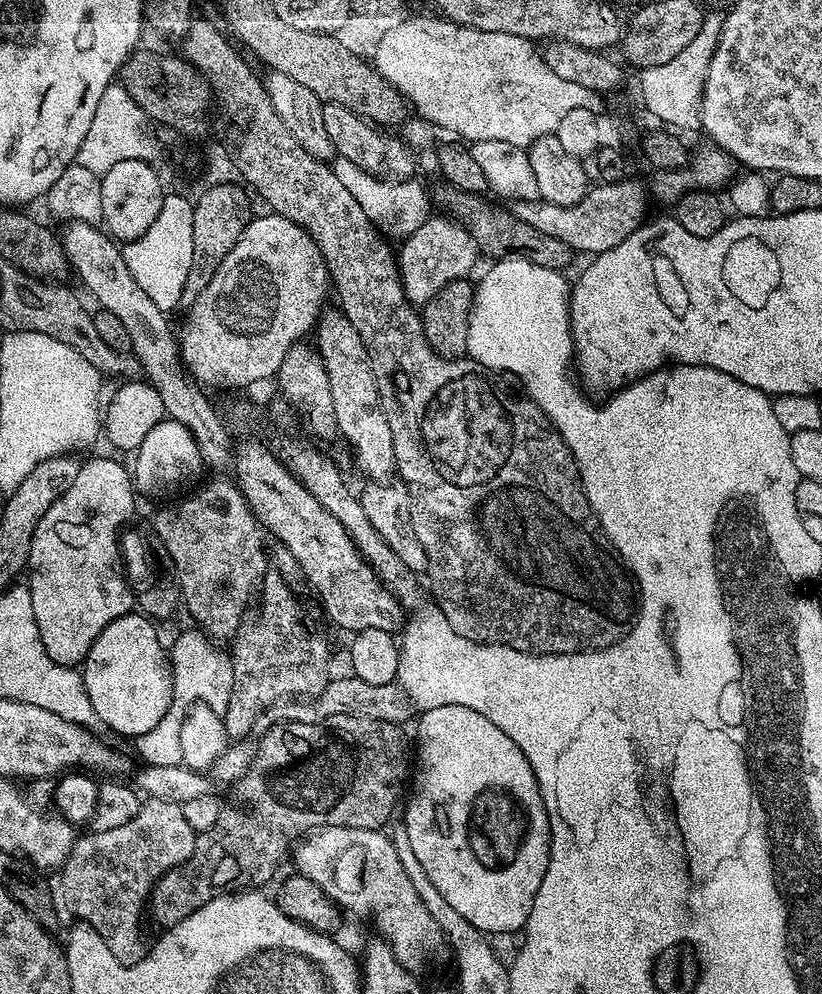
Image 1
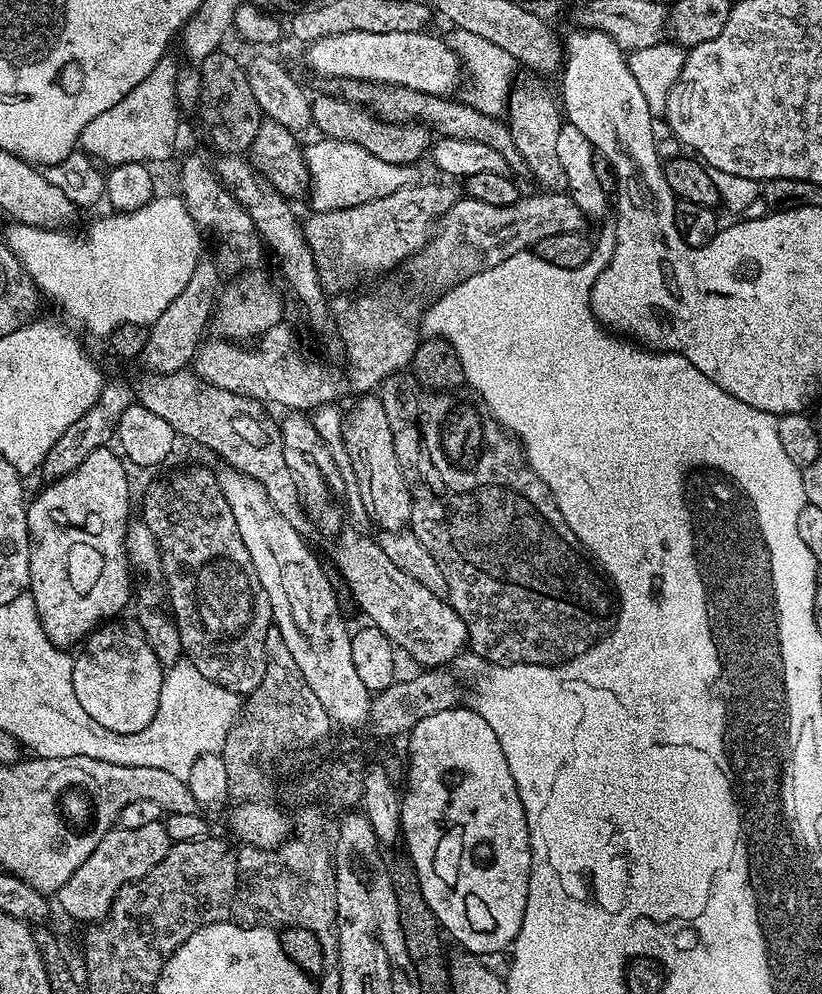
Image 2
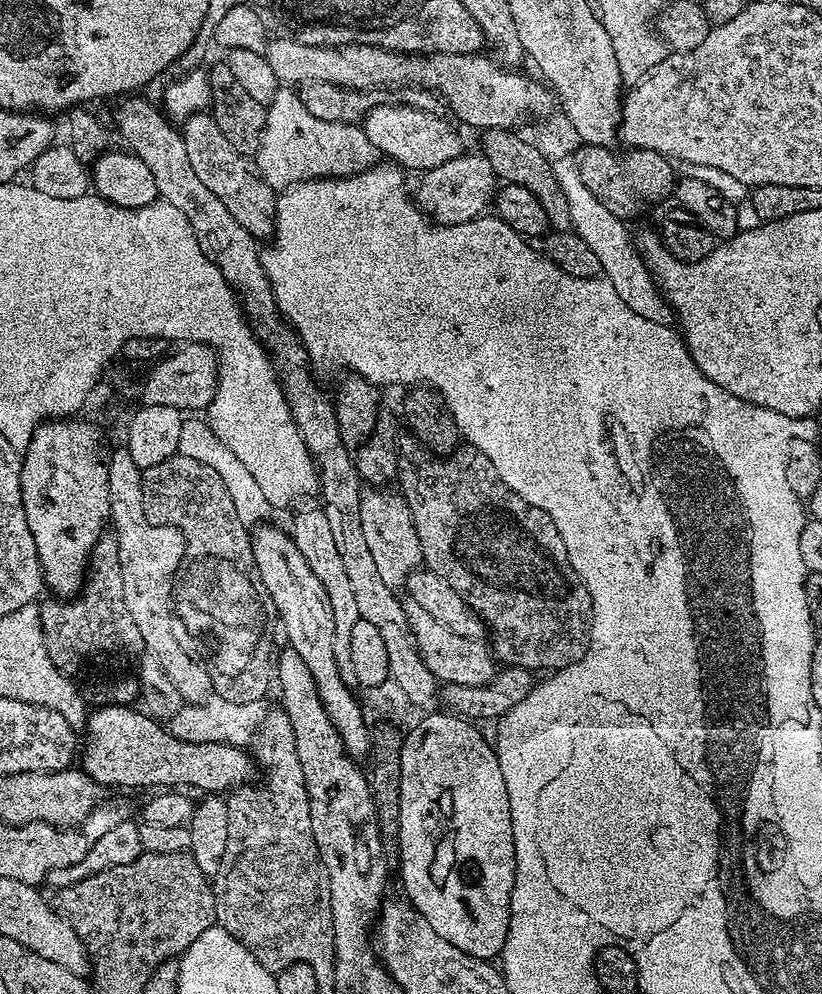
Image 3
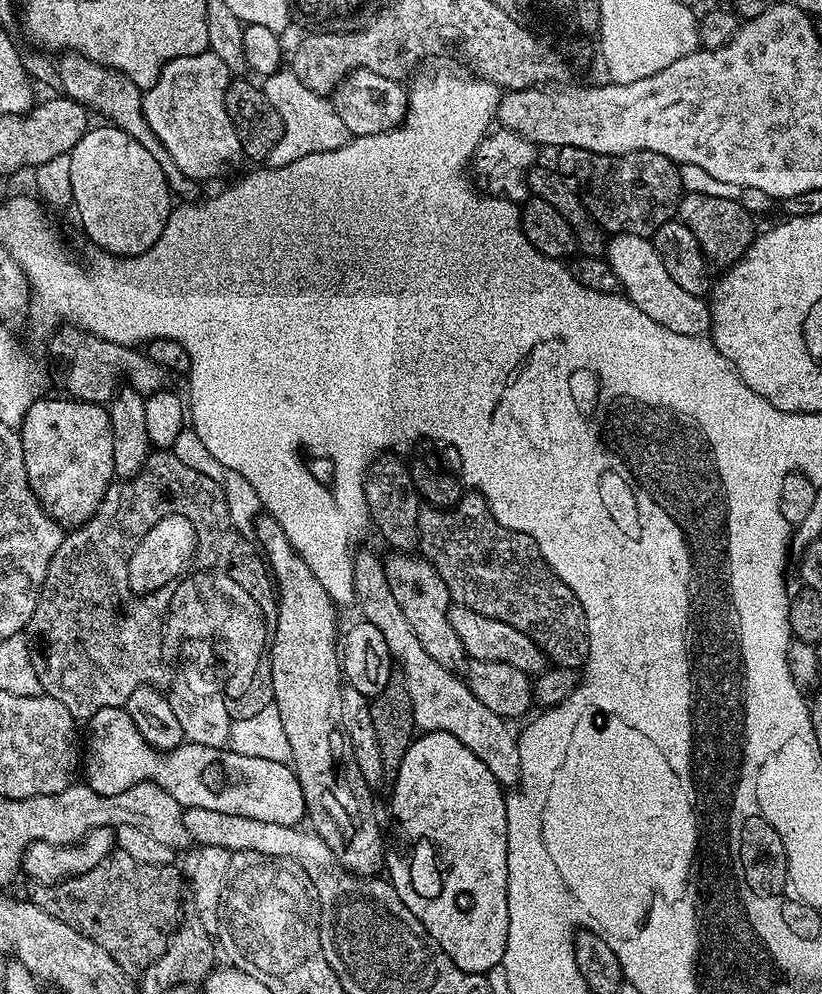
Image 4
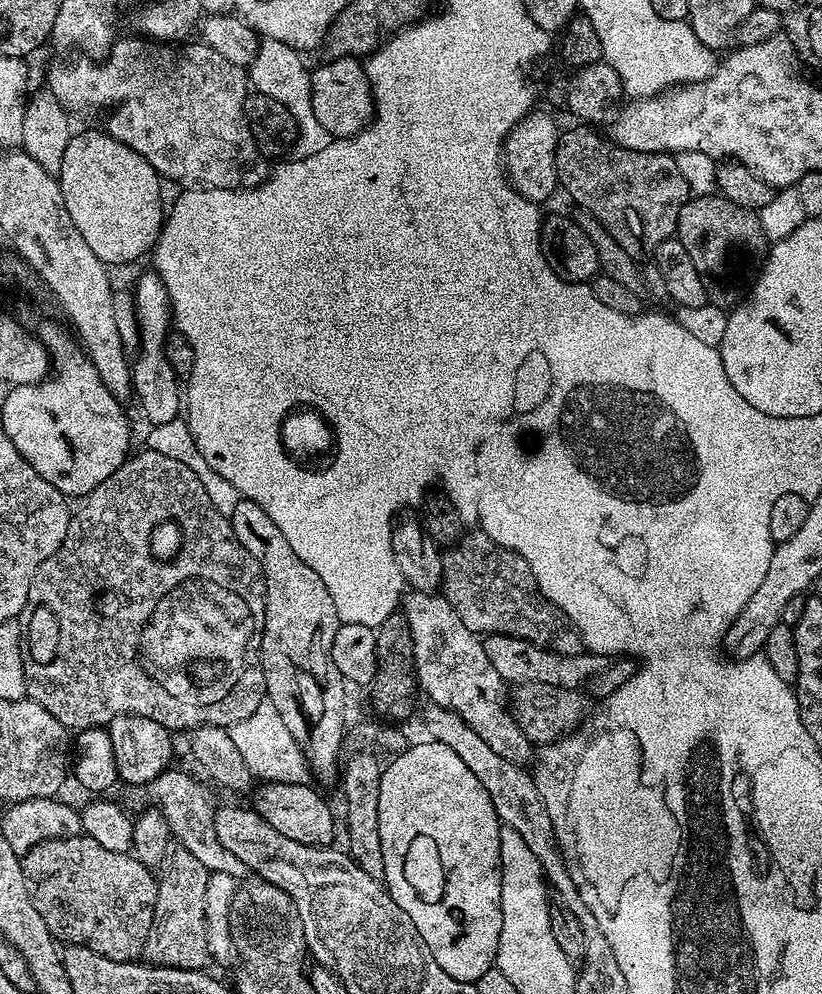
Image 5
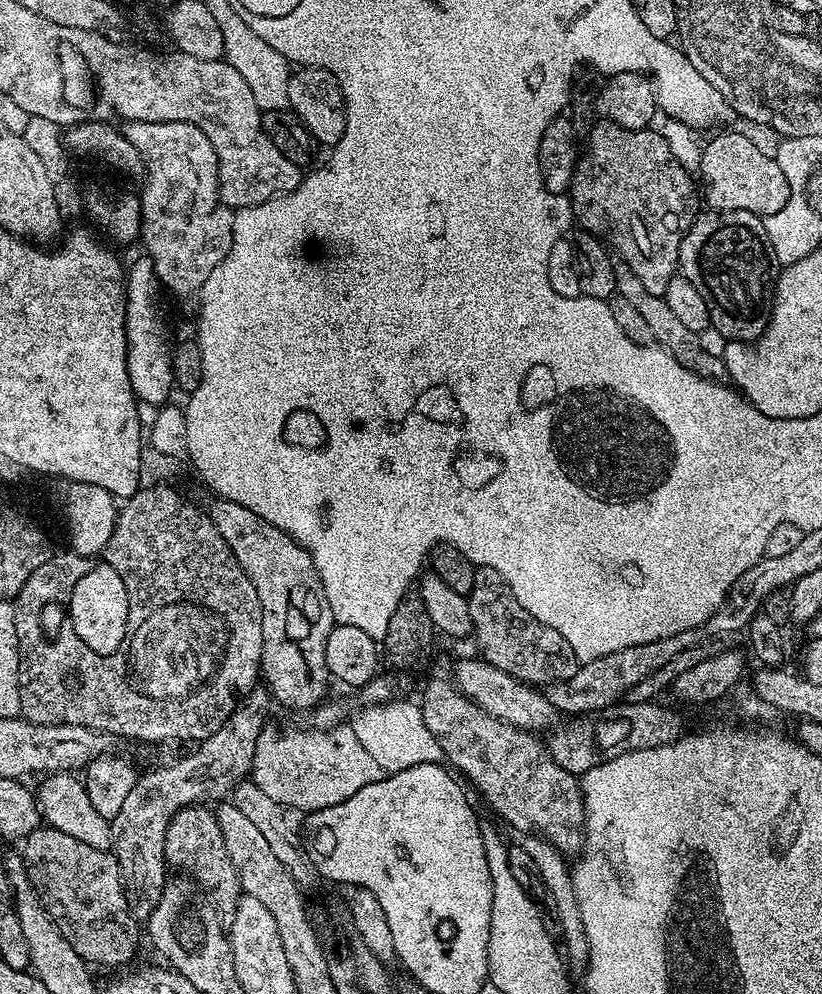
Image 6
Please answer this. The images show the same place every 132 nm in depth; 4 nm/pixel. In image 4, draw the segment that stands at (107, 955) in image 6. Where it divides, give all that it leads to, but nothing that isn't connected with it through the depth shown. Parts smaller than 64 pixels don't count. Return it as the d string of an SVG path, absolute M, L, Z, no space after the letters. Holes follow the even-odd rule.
M119 850L113 851L94 870L86 870L80 876L67 876L56 884L37 887L34 903L42 910L54 914L58 922L74 926L90 942L102 946L118 966L129 974L142 974L166 950L168 937L176 931L181 923L180 916L180 876L172 864L150 866L146 862L134 862L130 854Z

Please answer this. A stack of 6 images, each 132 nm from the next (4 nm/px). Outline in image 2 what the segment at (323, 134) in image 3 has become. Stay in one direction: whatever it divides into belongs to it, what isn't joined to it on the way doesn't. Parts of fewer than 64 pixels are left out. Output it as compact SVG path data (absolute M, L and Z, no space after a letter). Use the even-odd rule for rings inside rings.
M316 138L309 148L303 149L304 161L308 167L310 193L312 192L312 212L330 212L333 208L353 208L374 198L386 198L407 184L417 183L416 168L410 164L382 162L374 158L370 150L354 146L354 142Z

